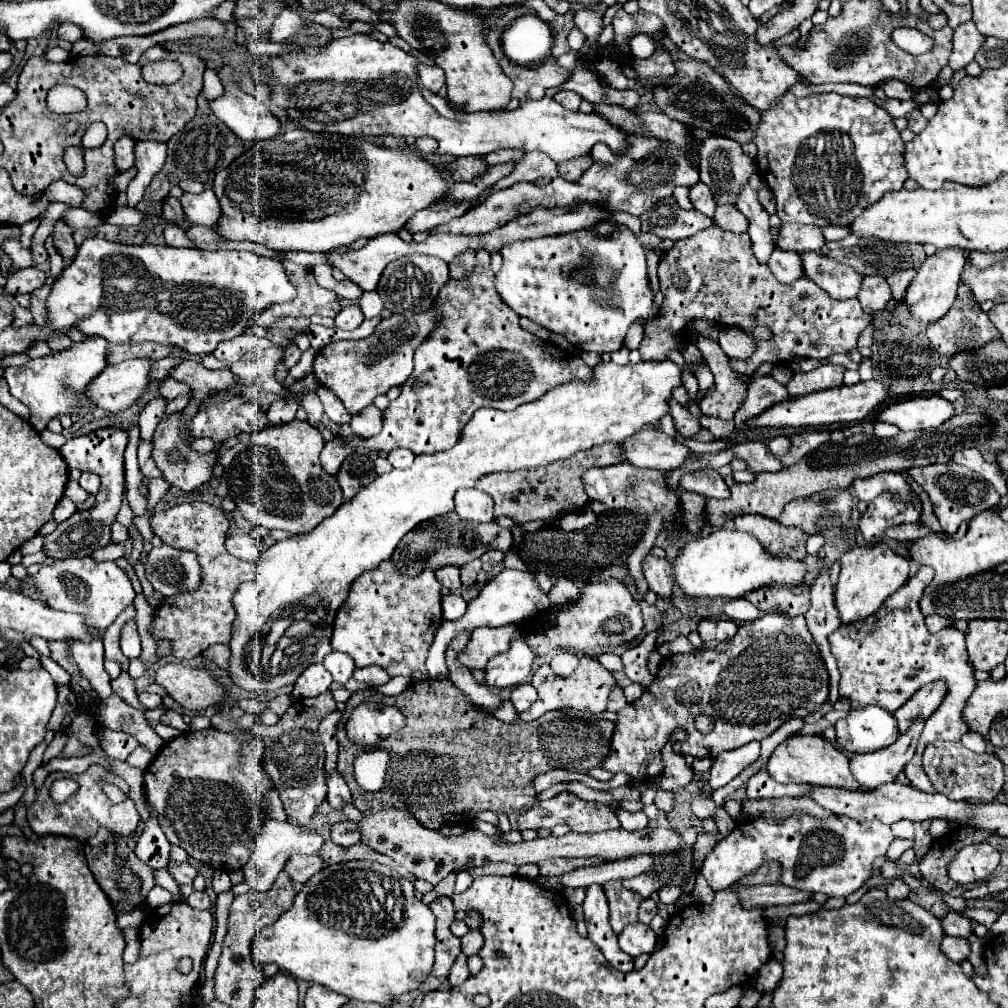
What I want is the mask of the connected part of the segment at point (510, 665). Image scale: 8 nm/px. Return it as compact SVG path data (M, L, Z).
M524 639L512 641L506 653L492 657L484 669L484 679L488 687L508 689L524 683L532 673L534 653Z

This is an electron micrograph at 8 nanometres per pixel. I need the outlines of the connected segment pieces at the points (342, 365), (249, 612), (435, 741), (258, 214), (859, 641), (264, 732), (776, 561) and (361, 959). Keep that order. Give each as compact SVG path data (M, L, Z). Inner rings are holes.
M428 309L410 319L402 315L390 315L382 319L374 335L362 341L334 341L322 347L314 361L314 375L320 385L328 387L348 409L350 415L362 411L374 401L374 397L388 393L390 387L402 385L412 375L414 349L430 335L438 323L438 313Z
M610 361L594 367L592 381L572 381L568 385L556 387L544 397L520 405L514 411L478 409L474 417L464 425L458 443L452 449L434 455L416 455L416 461L410 469L392 469L390 473L378 475L376 481L372 481L368 487L362 487L352 499L344 501L338 511L322 521L322 525L318 525L314 531L276 541L256 561L256 579L242 583L232 597L236 607L236 621L232 625L230 641L230 679L240 689L252 691L256 695L294 685L306 667L312 663L322 663L322 659L332 651L332 621L338 607L346 601L354 579L358 579L364 571L378 567L378 563L384 559L390 559L400 539L418 523L454 511L454 493L460 487L474 487L474 483L488 473L546 467L554 461L574 455L576 451L590 449L606 441L620 443L626 437L638 433L644 425L652 425L660 417L668 415L668 399L672 397L672 389L680 383L680 367L672 361L640 361L628 365L616 365Z
M426 679L426 681L414 681L404 693L390 697L390 703L394 703L402 713L406 713L406 727L386 739L382 749L390 753L390 765L386 771L386 785L378 793L364 793L364 789L358 789L358 783L354 781L354 757L362 753L358 745L350 745L346 739L342 723L338 725L336 737L340 743L338 753L338 773L346 779L352 797L354 807L358 807L362 813L378 813L380 809L406 809L416 817L416 821L424 823L428 829L440 829L442 825L466 819L474 819L480 811L494 811L494 813L518 813L534 805L536 791L534 791L534 777L540 773L546 773L550 769L572 769L578 773L586 773L592 767L600 767L602 761L610 753L610 737L612 737L612 721L606 719L584 719L584 717L570 717L562 711L550 711L542 719L536 719L532 723L522 723L526 729L522 733L522 739L516 735L516 723L508 725L498 721L496 717L488 717L482 711L476 711L466 701L464 693L454 687L450 679Z
M296 129L258 143L230 167L222 169L214 177L214 193L222 211L214 227L220 237L228 241L254 241L276 251L330 253L362 237L400 231L416 211L446 195L446 181L434 165L420 159L408 147L392 151L358 137Z
M920 567L918 573L890 599L886 599L874 615L856 621L854 625L840 625L830 635L832 653L838 661L838 669L842 675L840 695L850 699L852 709L880 705L886 711L894 713L926 683L934 683L936 679L946 681L948 693L940 707L925 721L916 755L904 767L910 783L924 793L934 793L936 789L922 771L922 751L928 743L936 739L960 741L962 735L970 731L966 721L962 719L962 711L976 687L974 667L968 663L964 633L956 627L944 627L940 633L932 635L924 625L924 615L918 603L924 587L930 583L932 577L932 569Z
M330 691L312 697L296 699L292 707L282 715L276 725L256 723L254 735L264 743L264 767L272 777L288 821L294 825L308 825L316 807L326 799L326 781L324 781L324 745L318 735L320 721L336 709L336 701Z
M718 529L706 537L688 541L672 565L672 579L690 597L712 597L712 599L738 599L744 593L766 587L798 587L806 577L806 565L790 557L770 557L756 537L734 529Z
M346 861L344 865L326 865L304 883L292 907L276 923L262 927L254 937L252 957L256 965L274 963L280 971L288 971L310 983L320 983L348 999L390 1005L392 997L418 989L430 975L434 965L434 931L436 917L428 905L416 899L414 885L408 879L374 861Z

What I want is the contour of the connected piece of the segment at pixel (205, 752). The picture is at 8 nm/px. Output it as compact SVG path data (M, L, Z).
M214 727L186 731L168 741L144 773L146 799L156 809L168 841L218 871L242 869L250 861L254 837L266 819L262 801L250 797L242 787L238 749L238 739Z

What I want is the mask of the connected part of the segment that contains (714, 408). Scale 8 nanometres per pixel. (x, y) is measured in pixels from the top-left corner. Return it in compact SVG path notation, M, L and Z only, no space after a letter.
M696 335L694 343L698 345L698 349L704 355L704 361L708 363L708 367L714 373L714 381L716 381L716 391L708 393L702 401L700 401L700 411L704 415L714 415L714 417L722 417L722 419L732 419L736 409L742 405L746 389L750 379L740 379L732 367L730 367L730 359L728 355L720 349L718 343L714 343L708 337Z

